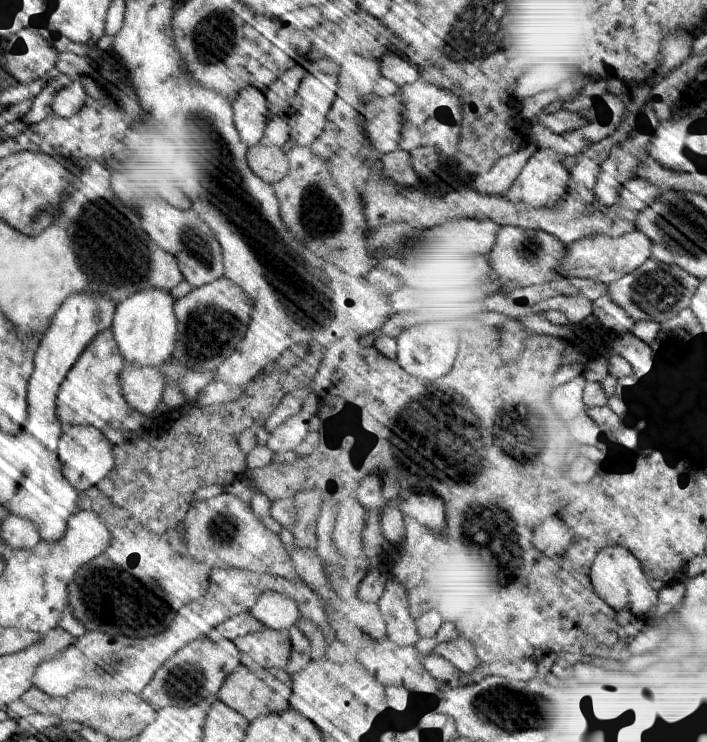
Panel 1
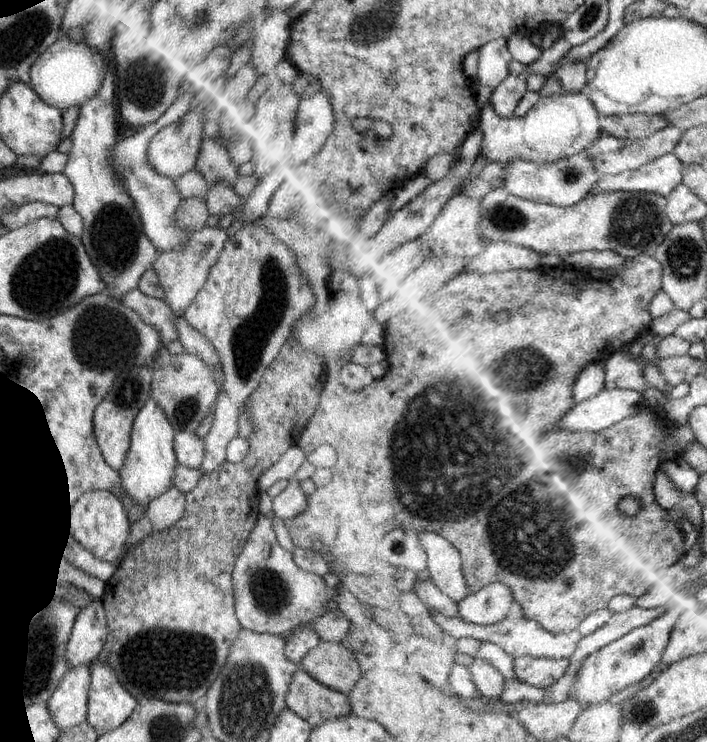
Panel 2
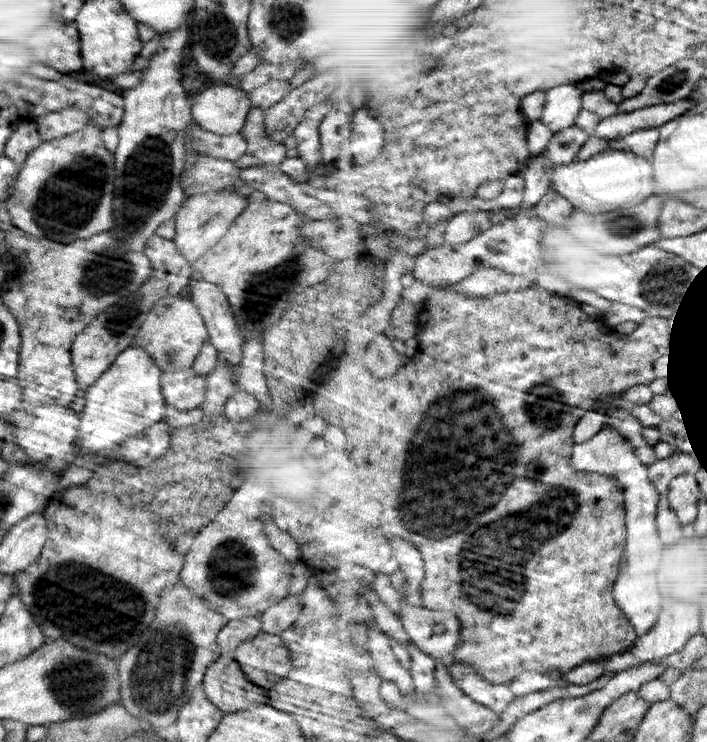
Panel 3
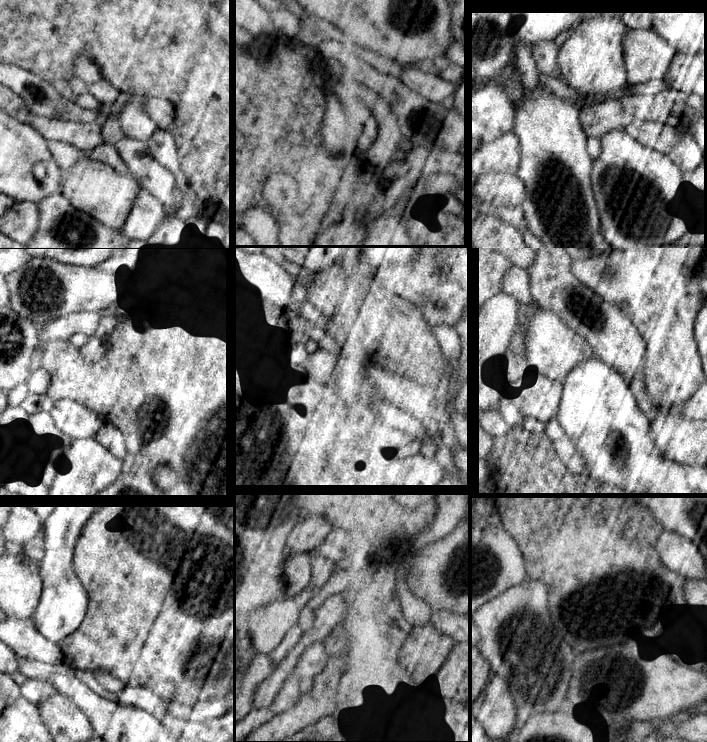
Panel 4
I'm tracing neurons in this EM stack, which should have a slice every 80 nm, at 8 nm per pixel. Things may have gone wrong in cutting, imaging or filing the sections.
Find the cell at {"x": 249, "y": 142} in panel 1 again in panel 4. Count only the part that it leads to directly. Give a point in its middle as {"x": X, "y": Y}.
{"x": 486, "y": 115}

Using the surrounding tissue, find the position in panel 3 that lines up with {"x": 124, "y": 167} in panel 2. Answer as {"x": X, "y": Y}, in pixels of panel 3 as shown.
{"x": 178, "y": 106}

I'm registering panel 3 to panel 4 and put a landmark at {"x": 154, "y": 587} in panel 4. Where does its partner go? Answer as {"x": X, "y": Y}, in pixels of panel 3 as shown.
{"x": 546, "y": 577}

